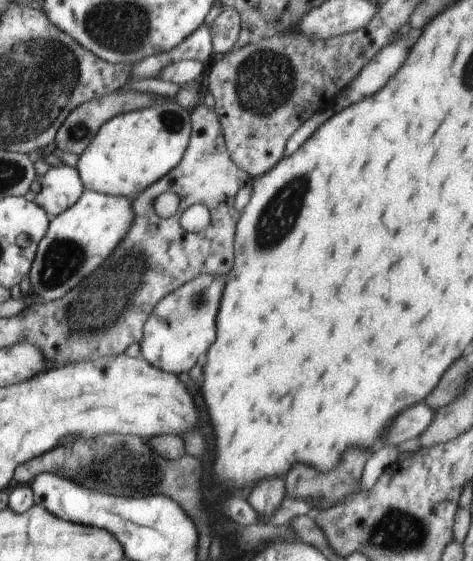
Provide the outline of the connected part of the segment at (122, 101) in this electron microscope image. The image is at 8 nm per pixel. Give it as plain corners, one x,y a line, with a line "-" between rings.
136,90
118,91
102,97
96,97
96,99
90,99
90,101
82,103
82,105
71,111
71,115
68,115
66,121
60,126
54,146
66,153
80,155
90,145
90,142
96,137
98,130
106,121
134,110
152,107
152,105
154,103
152,104
152,97
148,93

